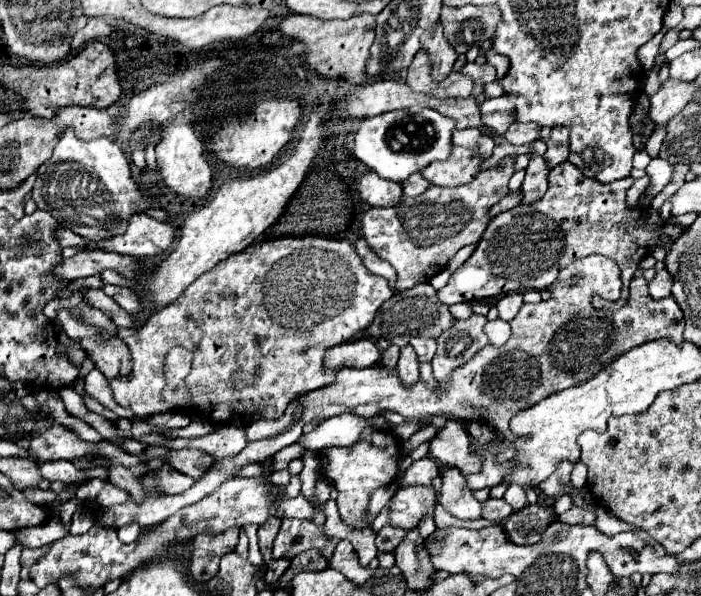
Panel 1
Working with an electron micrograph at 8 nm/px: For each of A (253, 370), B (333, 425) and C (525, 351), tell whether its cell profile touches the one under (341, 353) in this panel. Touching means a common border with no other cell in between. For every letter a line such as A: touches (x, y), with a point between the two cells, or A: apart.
A: touches (330, 349)
B: apart
C: touches (358, 368)

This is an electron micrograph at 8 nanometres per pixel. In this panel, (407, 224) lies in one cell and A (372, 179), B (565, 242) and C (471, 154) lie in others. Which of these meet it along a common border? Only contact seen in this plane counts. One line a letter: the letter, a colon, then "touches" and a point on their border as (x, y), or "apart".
A: touches (385, 206)
B: touches (482, 231)
C: touches (456, 185)

